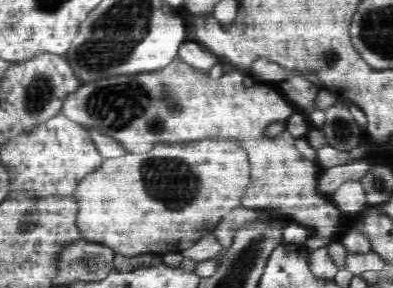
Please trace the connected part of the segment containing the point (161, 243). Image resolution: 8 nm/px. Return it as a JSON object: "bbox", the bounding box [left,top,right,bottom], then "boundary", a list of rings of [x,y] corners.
{"bbox":[76,136,251,257],"boundary":[[[214,136],[180,144],[155,144],[144,153],[127,151],[122,157],[105,159],[102,165],[84,176],[76,186],[76,226],[82,240],[110,247],[116,254],[132,257],[140,254],[181,253],[202,237],[212,235],[218,223],[240,206],[251,173],[248,155],[238,138]]]}

